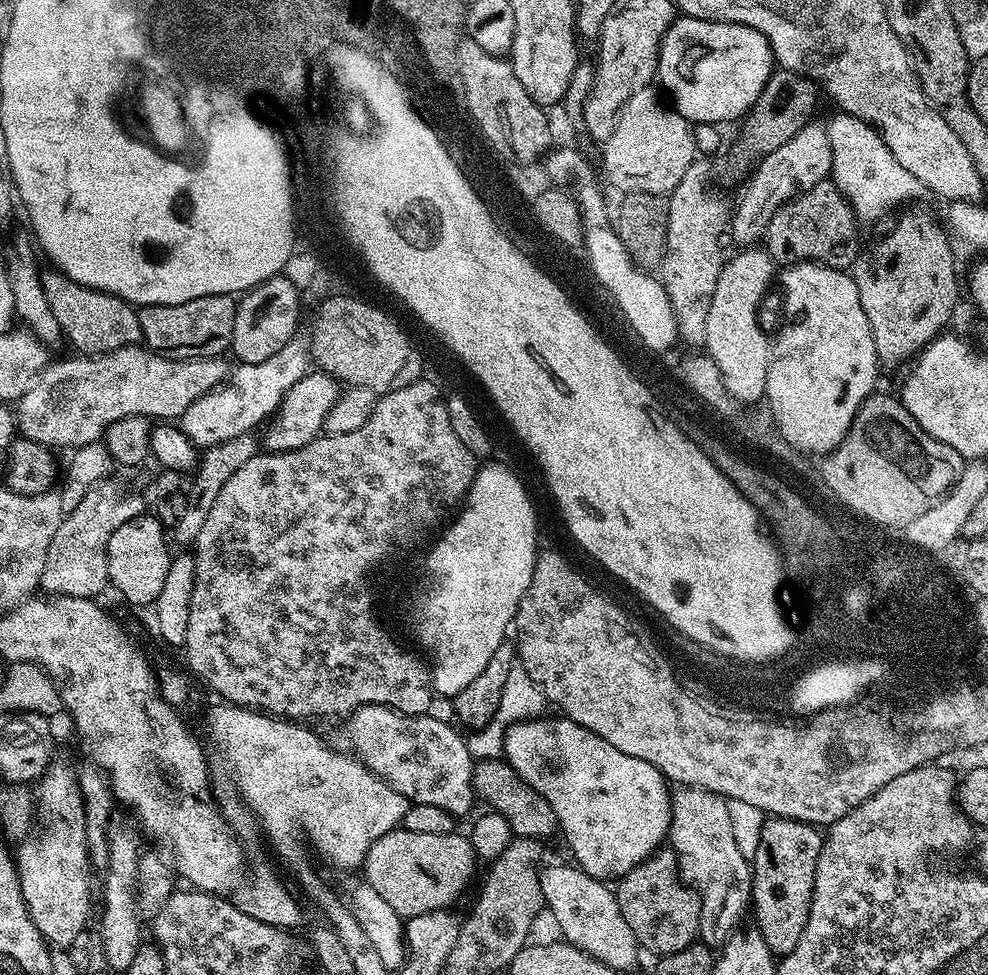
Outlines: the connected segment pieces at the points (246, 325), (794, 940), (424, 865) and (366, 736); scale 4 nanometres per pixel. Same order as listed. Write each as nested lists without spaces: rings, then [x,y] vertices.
[[[283,274],[272,276],[243,293],[234,314],[231,355],[236,355],[235,359],[241,364],[266,362],[266,358],[274,358],[274,354],[278,354],[278,350],[282,350],[282,346],[298,334],[300,296],[301,289],[296,288],[294,282]]]
[[[785,816],[765,819],[762,826],[762,842],[750,857],[752,865],[751,915],[756,915],[754,926],[762,934],[773,957],[783,958],[798,946],[802,930],[810,918],[810,906],[814,894],[814,878],[820,851],[824,845],[821,829],[815,824],[803,824],[800,820],[788,820]]]
[[[397,826],[391,832],[382,834],[374,846],[366,854],[362,865],[363,879],[368,881],[401,918],[426,914],[427,912],[439,912],[453,907],[452,903],[463,894],[476,872],[478,857],[472,849],[472,841],[467,835],[459,836],[459,831],[453,830],[446,834],[414,834],[414,830],[406,830],[403,826]]]
[[[367,704],[354,709],[343,721],[340,728],[339,747],[345,753],[361,760],[376,776],[380,776],[398,794],[402,794],[409,802],[438,806],[438,810],[446,810],[453,818],[464,816],[472,808],[474,793],[472,790],[472,770],[474,758],[468,749],[467,739],[455,732],[453,725],[446,721],[438,721],[428,716],[407,716],[396,712],[393,708]]]

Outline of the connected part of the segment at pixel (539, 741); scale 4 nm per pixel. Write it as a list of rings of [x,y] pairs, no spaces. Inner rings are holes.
[[[559,718],[560,720],[544,719],[524,720],[519,724],[510,726],[510,730],[504,736],[503,759],[518,774],[518,778],[522,778],[534,791],[542,794],[546,798],[546,802],[550,802],[550,810],[554,810],[559,831],[562,836],[564,832],[564,840],[568,843],[569,850],[572,851],[573,858],[571,857],[571,859],[574,861],[575,867],[582,869],[586,874],[590,874],[595,880],[619,881],[620,877],[625,876],[630,870],[634,870],[634,866],[638,866],[648,859],[657,848],[665,843],[668,834],[668,821],[672,818],[669,785],[666,783],[664,775],[653,764],[642,762],[642,758],[630,758],[630,754],[622,754],[622,750],[614,750],[614,746],[610,746],[610,742],[598,738],[598,734],[586,730],[581,724],[576,724],[567,718]]]

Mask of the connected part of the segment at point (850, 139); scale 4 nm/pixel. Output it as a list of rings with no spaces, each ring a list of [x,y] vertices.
[[[837,111],[835,115],[826,120],[832,151],[830,179],[847,198],[857,221],[880,220],[887,212],[895,213],[901,206],[919,201],[916,199],[919,198],[920,192],[922,193],[922,186],[918,178],[914,178],[914,174],[910,174],[910,170],[906,170],[894,158],[894,154],[890,154],[880,133],[871,124],[850,114]]]

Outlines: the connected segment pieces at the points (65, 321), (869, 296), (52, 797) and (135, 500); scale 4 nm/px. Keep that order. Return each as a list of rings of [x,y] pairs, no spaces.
[[[59,270],[41,271],[40,278],[42,288],[45,290],[46,298],[49,300],[50,308],[54,317],[58,320],[63,337],[73,344],[77,353],[86,356],[97,356],[100,352],[109,352],[119,348],[131,348],[141,343],[140,338],[140,313],[133,305],[127,304],[122,298],[114,294],[106,294],[102,290],[94,290],[74,282],[66,273]]]
[[[920,206],[905,207],[895,217],[892,229],[869,248],[867,245],[854,265],[858,298],[870,322],[876,359],[888,368],[915,360],[931,340],[947,329],[944,327],[951,322],[960,300],[956,260],[952,257],[954,244],[939,219],[916,207]]]
[[[53,763],[40,777],[38,787],[38,824],[44,829],[40,836],[29,835],[19,845],[20,853],[17,851],[14,859],[20,873],[20,889],[40,937],[53,949],[68,950],[79,938],[92,908],[84,799],[77,769],[68,764]]]
[[[101,481],[90,489],[76,509],[65,515],[59,524],[46,550],[40,579],[40,588],[47,595],[93,599],[99,597],[104,588],[107,589],[110,537],[124,522],[143,515],[146,510],[146,502],[141,495],[132,494],[112,481]]]

